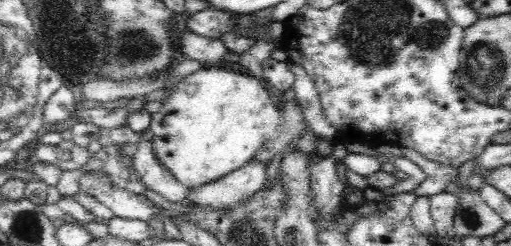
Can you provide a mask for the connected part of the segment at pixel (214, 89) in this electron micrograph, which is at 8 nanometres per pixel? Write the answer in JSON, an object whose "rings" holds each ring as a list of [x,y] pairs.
{"rings":[[[210,67],[197,70],[180,80],[167,102],[158,112],[151,114],[148,129],[153,133],[153,153],[161,166],[185,187],[200,188],[250,161],[256,151],[275,134],[280,121],[281,114],[278,113],[276,102],[257,78],[228,68]]]}

